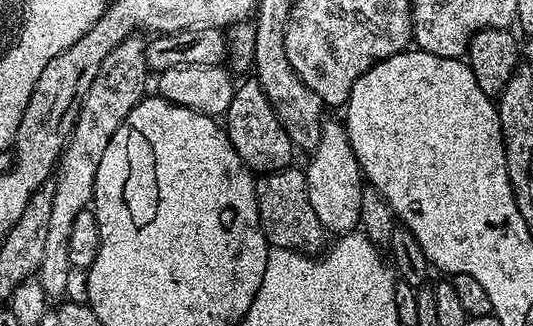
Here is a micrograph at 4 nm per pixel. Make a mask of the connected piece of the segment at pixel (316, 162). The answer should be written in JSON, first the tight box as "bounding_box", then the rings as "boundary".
{"bounding_box":[304,122,366,232],"boundary":[[[322,122],[319,145],[308,159],[309,167],[304,168],[307,197],[311,197],[311,209],[315,209],[315,217],[319,217],[326,232],[356,232],[361,221],[361,202],[366,184],[363,182],[359,161],[351,149],[344,122]]]}

